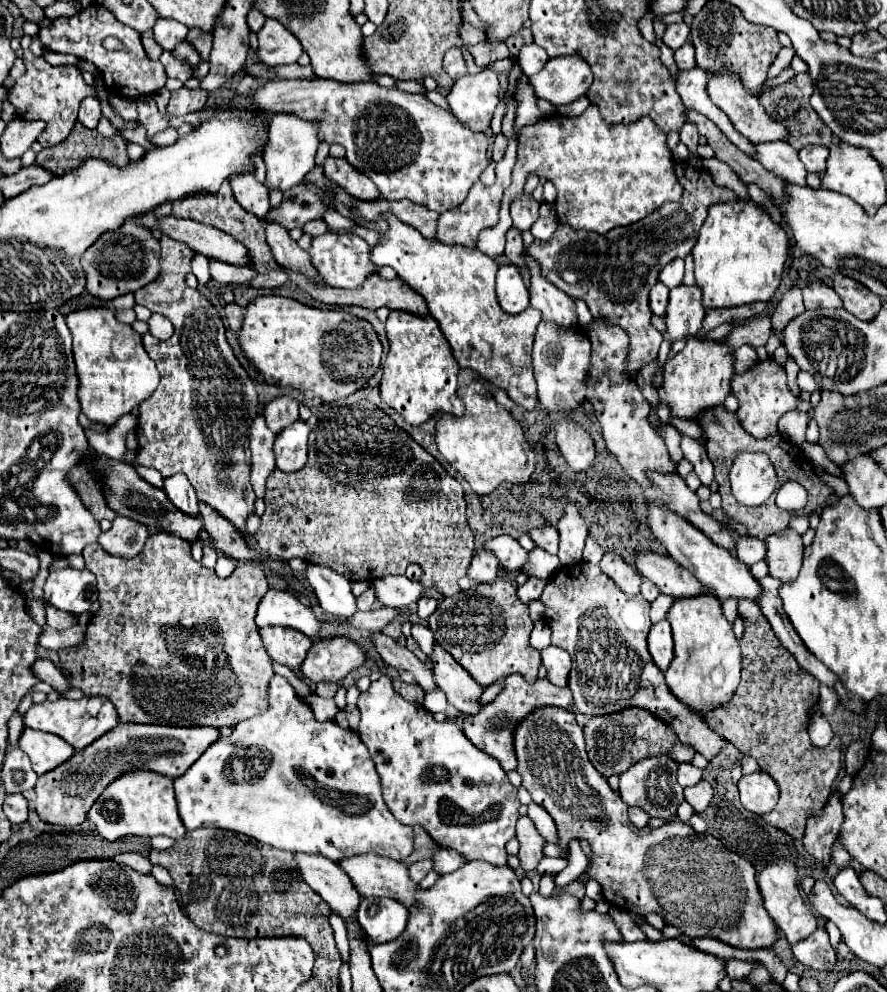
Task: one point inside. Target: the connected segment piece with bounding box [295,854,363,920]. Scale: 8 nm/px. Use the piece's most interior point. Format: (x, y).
(334, 886)

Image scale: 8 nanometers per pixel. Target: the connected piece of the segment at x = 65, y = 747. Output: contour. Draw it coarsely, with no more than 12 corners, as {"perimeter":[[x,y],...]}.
{"perimeter":[[23,730],[19,748],[37,774],[53,770],[75,752],[59,736]]}

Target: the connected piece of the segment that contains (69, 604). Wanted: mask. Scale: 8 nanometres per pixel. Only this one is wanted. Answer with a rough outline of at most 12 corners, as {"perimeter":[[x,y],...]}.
{"perimeter":[[53,570],[43,586],[45,602],[71,614],[97,600],[95,574]]}

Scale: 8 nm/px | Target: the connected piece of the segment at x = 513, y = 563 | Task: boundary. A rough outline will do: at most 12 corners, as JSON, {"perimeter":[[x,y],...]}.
{"perimeter":[[511,536],[491,538],[485,548],[501,568],[521,570],[529,556]]}

